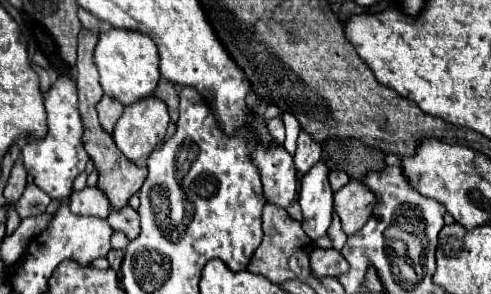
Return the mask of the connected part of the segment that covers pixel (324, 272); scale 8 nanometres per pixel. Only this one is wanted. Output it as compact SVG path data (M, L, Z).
M314 249L310 253L310 269L320 277L336 277L346 273L348 261L336 249Z

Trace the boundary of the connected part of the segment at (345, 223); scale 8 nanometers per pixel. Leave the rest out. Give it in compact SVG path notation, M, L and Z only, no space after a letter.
M350 181L346 187L334 193L334 209L340 215L342 229L346 235L358 233L376 203L376 195L360 181Z

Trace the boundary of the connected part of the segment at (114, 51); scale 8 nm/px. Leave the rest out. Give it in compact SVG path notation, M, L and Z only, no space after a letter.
M108 29L98 39L94 57L100 71L100 85L108 97L120 101L122 105L130 105L154 95L160 81L160 55L150 37L126 29Z

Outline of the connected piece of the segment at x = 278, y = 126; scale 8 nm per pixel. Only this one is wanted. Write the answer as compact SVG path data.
M268 119L266 129L272 135L272 139L276 139L278 143L284 141L284 123L282 123L282 119Z

